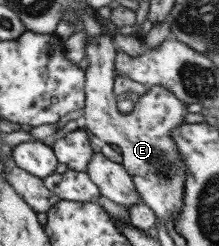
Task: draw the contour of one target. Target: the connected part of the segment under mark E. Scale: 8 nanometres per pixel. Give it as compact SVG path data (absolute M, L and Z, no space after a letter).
M101 32L97 37L89 37L84 45L88 66L83 72L84 114L79 123L98 140L119 148L121 164L130 175L139 201L152 210L156 220L163 226L169 216L174 226L180 216L185 172L182 157L176 151L171 136L184 123L188 105L176 99L166 88L152 86L139 96L129 114L120 114L112 93L116 50L111 39Z

